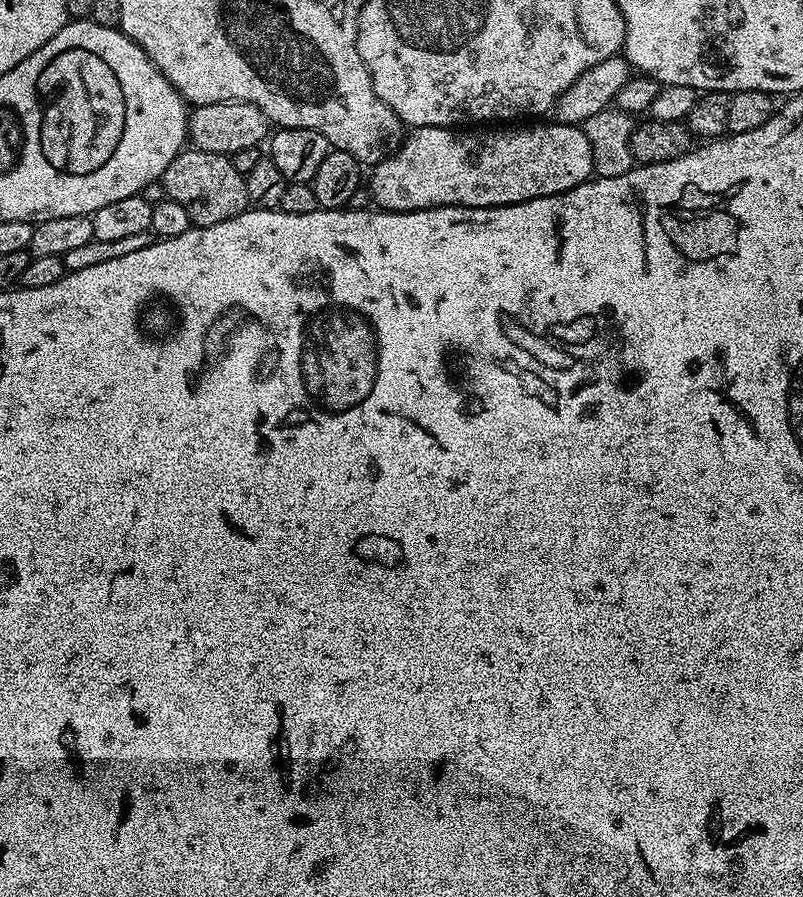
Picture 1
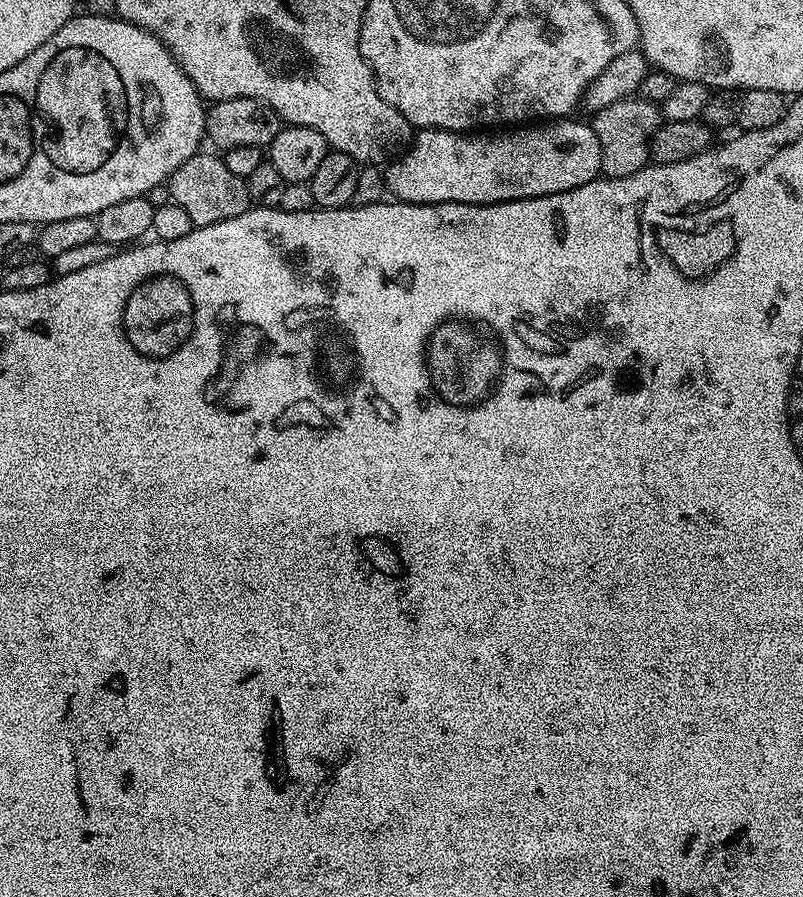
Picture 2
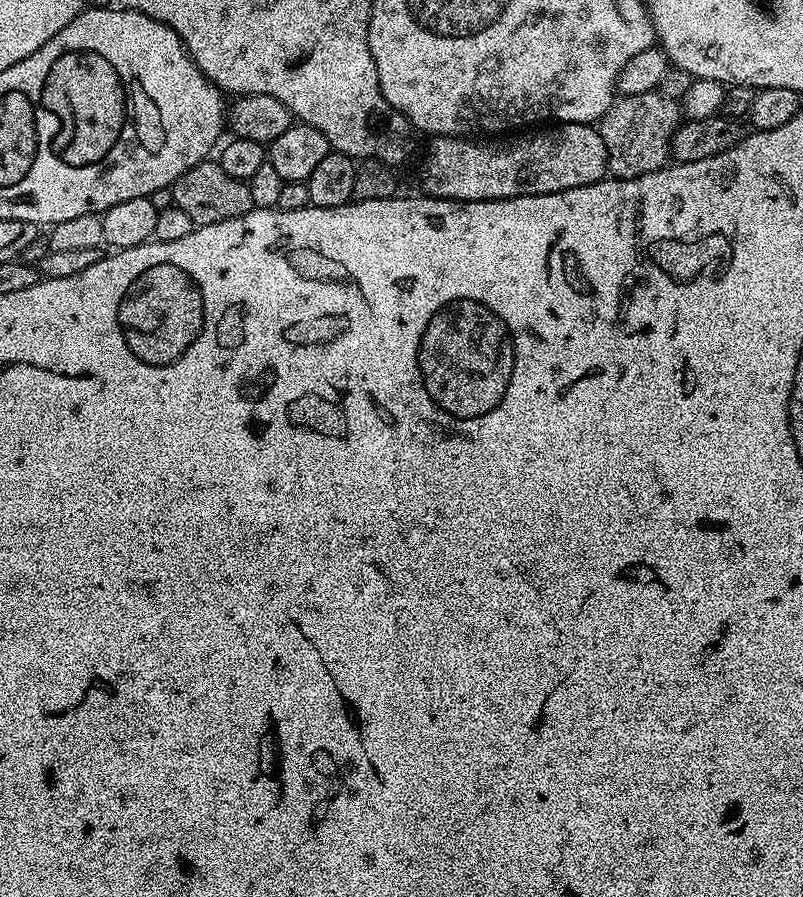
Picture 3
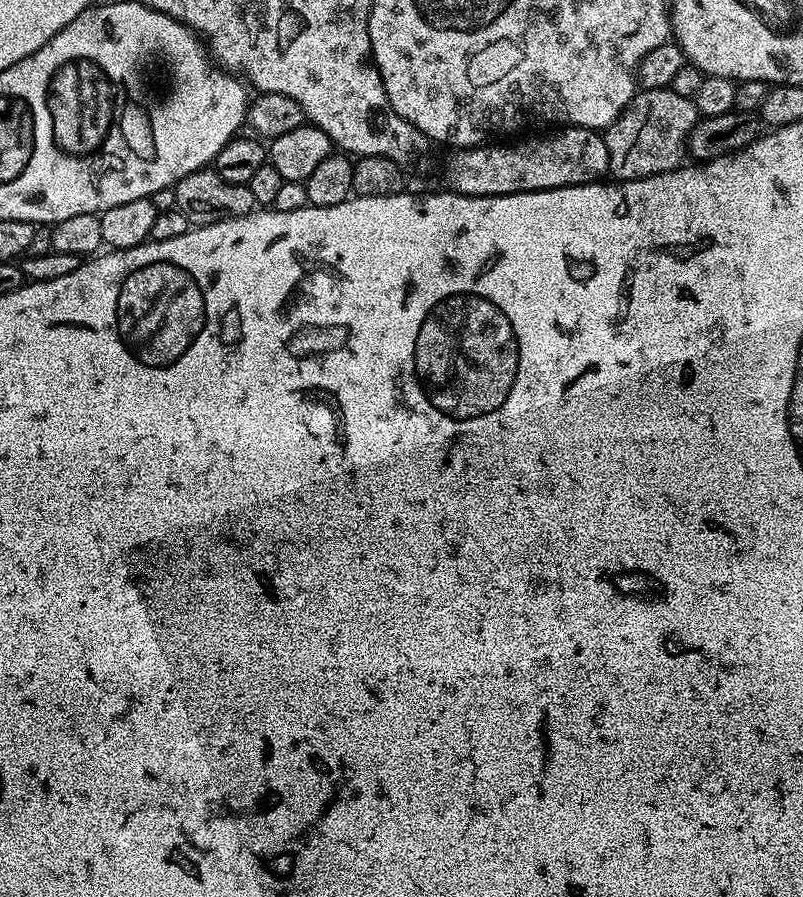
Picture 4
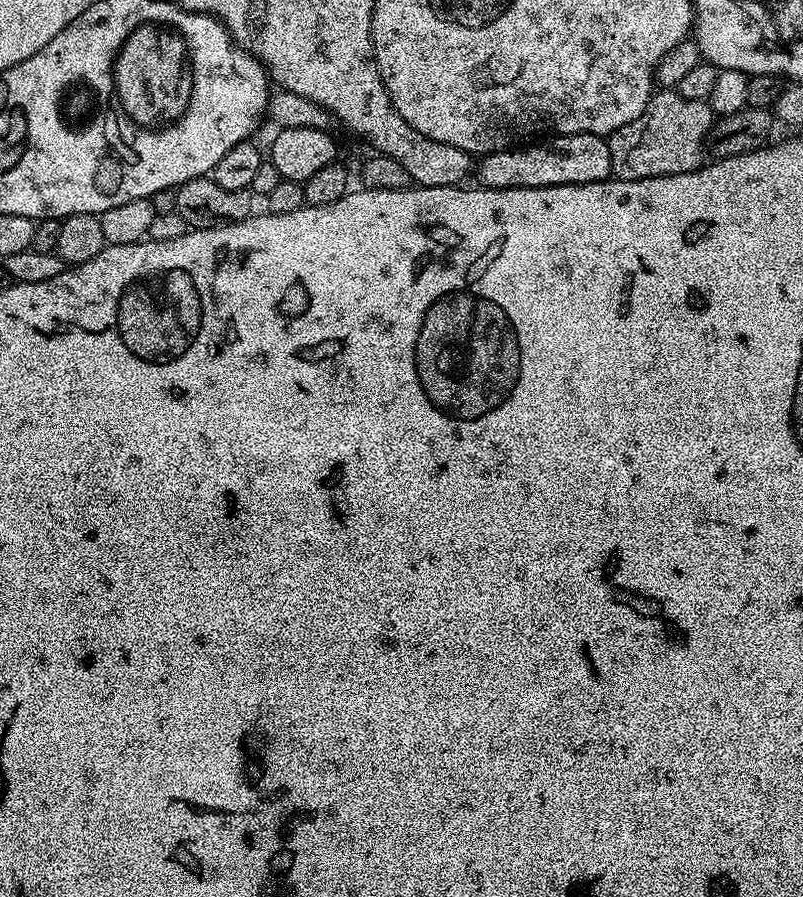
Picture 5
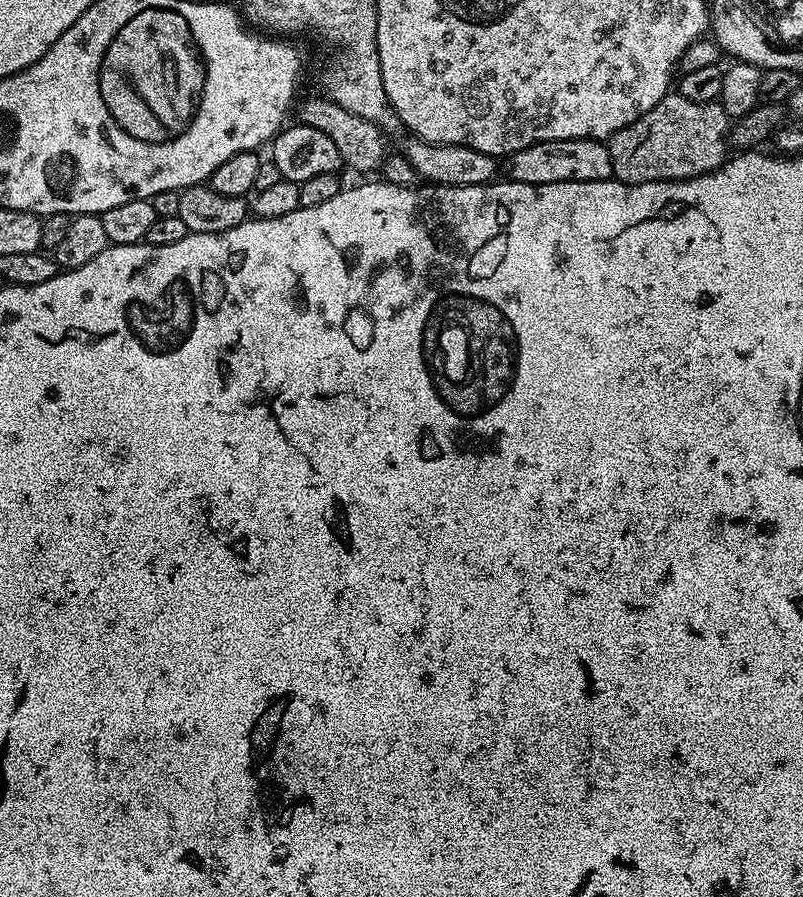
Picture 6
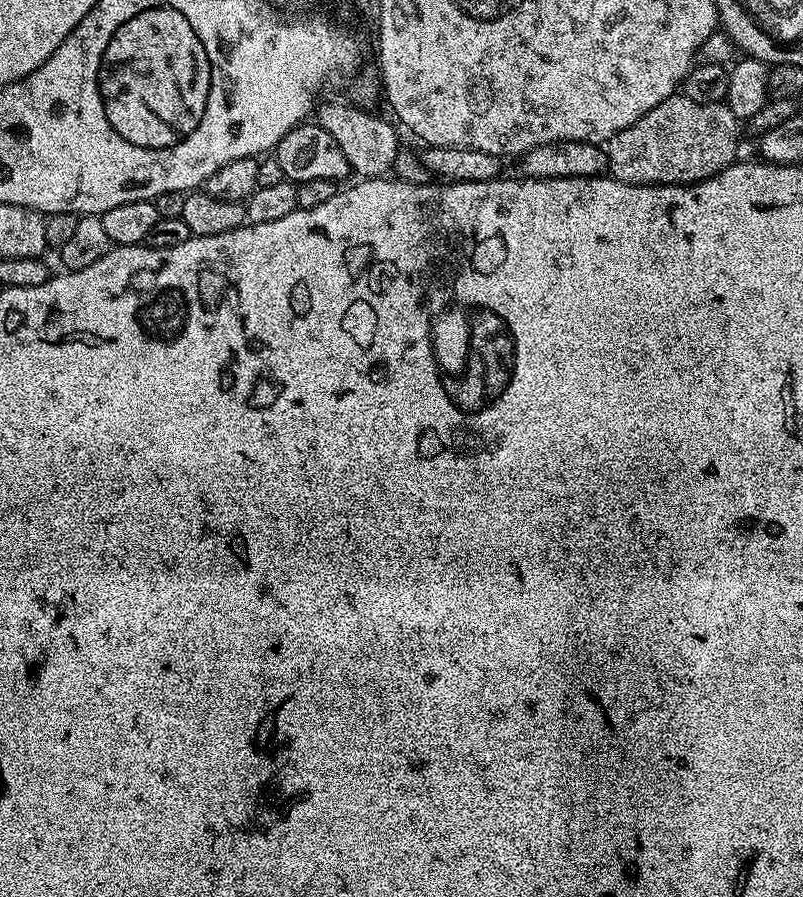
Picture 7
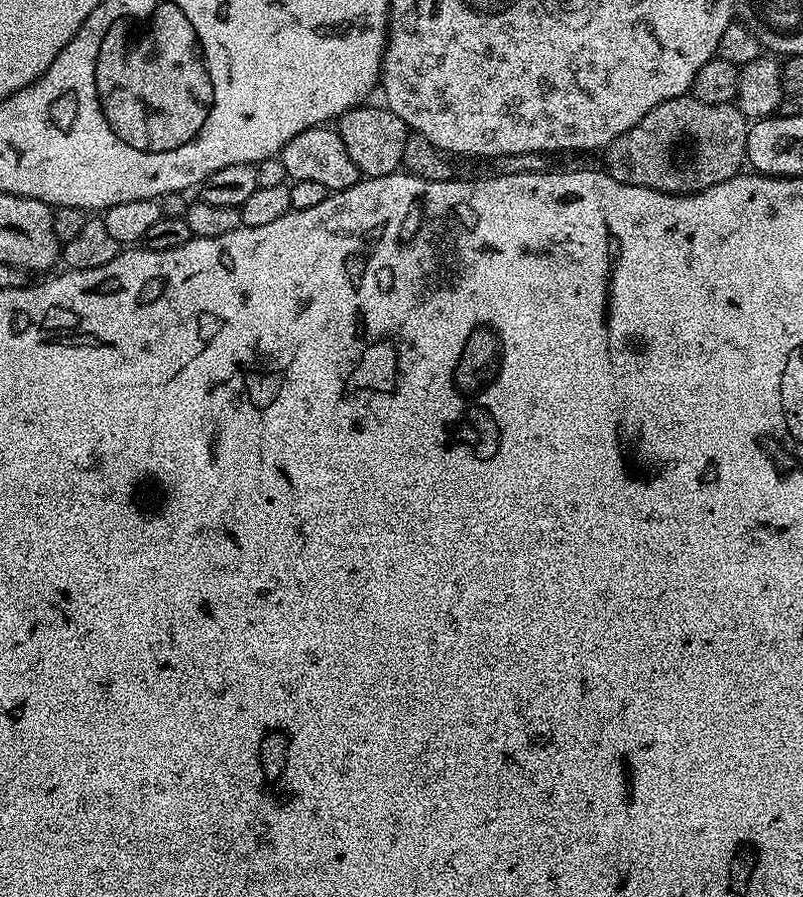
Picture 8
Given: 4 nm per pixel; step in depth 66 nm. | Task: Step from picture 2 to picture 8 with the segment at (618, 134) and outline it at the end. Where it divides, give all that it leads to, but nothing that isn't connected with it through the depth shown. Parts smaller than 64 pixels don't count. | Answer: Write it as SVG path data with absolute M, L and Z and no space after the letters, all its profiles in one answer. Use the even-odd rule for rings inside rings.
M685 94L662 102L638 126L626 130L614 142L608 145L603 153L608 175L618 182L626 182L630 186L653 188L659 192L687 194L701 192L718 182L726 182L731 176L737 175L745 167L746 138L748 137L748 117L740 113L735 103L707 104L698 102L691 94Z

